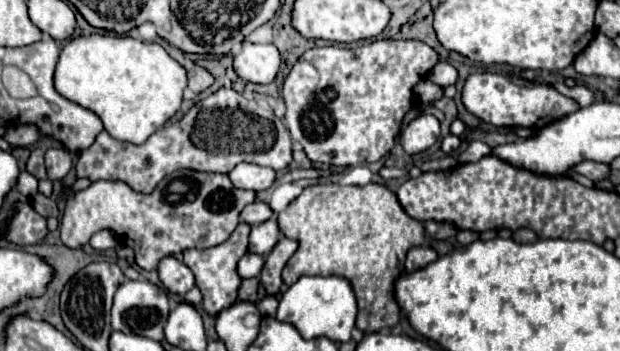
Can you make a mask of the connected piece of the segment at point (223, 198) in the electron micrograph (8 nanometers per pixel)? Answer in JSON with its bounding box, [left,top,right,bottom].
[60,170,254,270]

